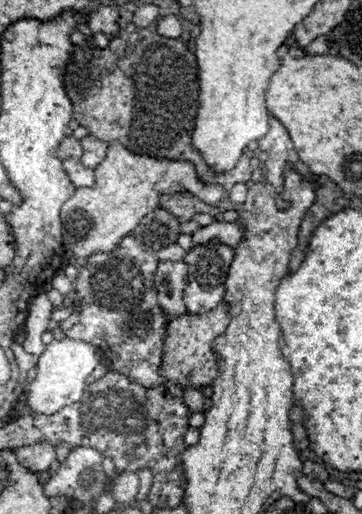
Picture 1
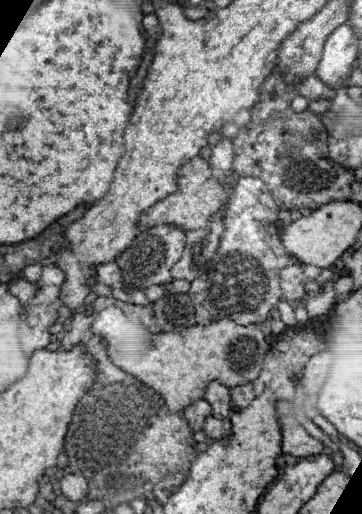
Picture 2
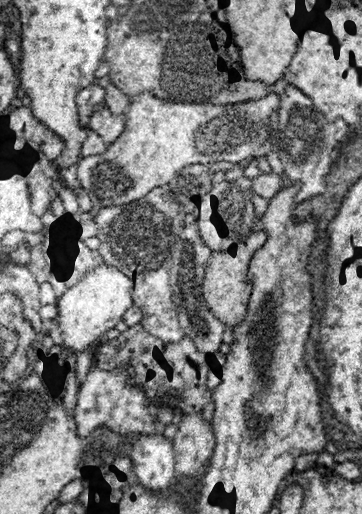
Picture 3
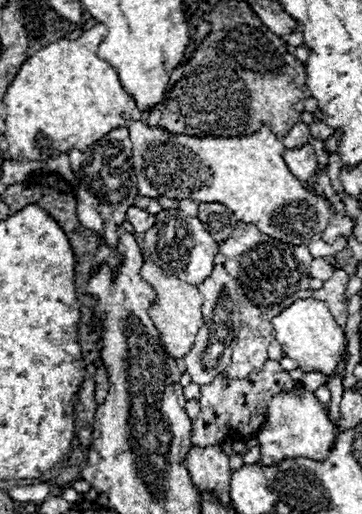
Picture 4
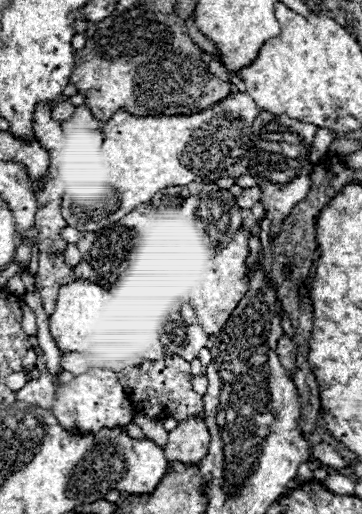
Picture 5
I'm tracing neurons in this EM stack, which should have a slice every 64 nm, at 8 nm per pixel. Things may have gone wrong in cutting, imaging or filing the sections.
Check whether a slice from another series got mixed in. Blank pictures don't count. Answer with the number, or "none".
none

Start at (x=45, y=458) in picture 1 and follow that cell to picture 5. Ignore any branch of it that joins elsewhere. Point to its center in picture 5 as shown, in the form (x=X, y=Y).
(x=41, y=391)

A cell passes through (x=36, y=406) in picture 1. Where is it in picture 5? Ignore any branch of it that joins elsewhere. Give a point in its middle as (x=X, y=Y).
(x=85, y=312)

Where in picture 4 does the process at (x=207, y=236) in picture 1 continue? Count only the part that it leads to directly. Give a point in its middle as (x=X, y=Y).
(x=141, y=221)

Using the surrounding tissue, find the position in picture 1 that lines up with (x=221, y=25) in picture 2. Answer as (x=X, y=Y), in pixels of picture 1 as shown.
(x=253, y=505)

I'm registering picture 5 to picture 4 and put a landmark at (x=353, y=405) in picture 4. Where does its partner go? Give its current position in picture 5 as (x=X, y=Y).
(x=40, y=392)

